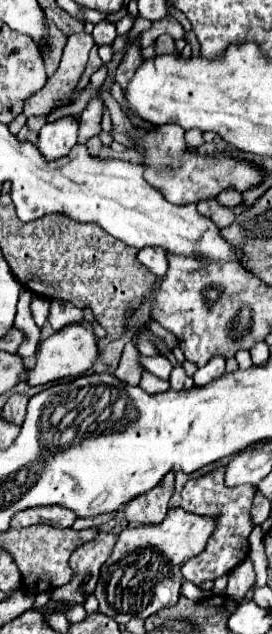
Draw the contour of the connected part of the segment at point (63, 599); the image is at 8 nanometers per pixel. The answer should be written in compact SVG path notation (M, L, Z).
M99 532L95 540L89 544L79 546L69 560L69 566L73 570L73 578L51 592L51 600L47 604L49 610L57 610L59 604L63 606L77 606L87 600L87 596L93 594L99 570L109 558L113 546L115 546L115 534L109 532Z

